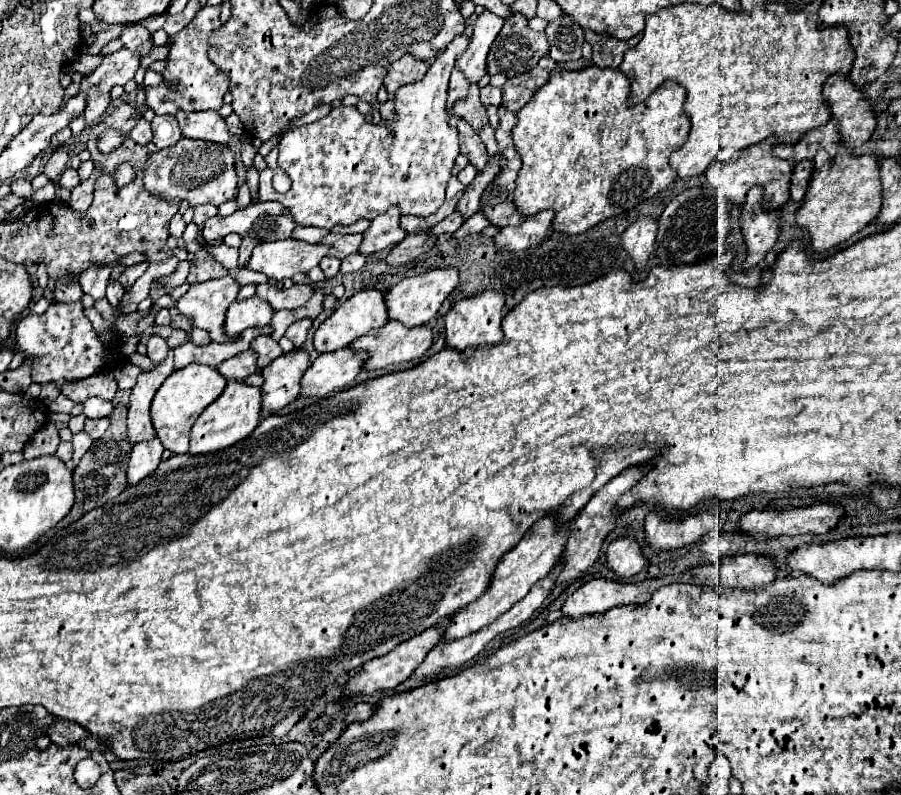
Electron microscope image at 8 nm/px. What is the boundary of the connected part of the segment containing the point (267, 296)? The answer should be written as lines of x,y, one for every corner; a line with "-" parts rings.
303,281
293,283
289,289
277,289
271,283
257,285
257,297
269,301
269,305
275,311
299,309
299,307
303,307
311,299
311,295
313,295
313,289
307,283
303,283

